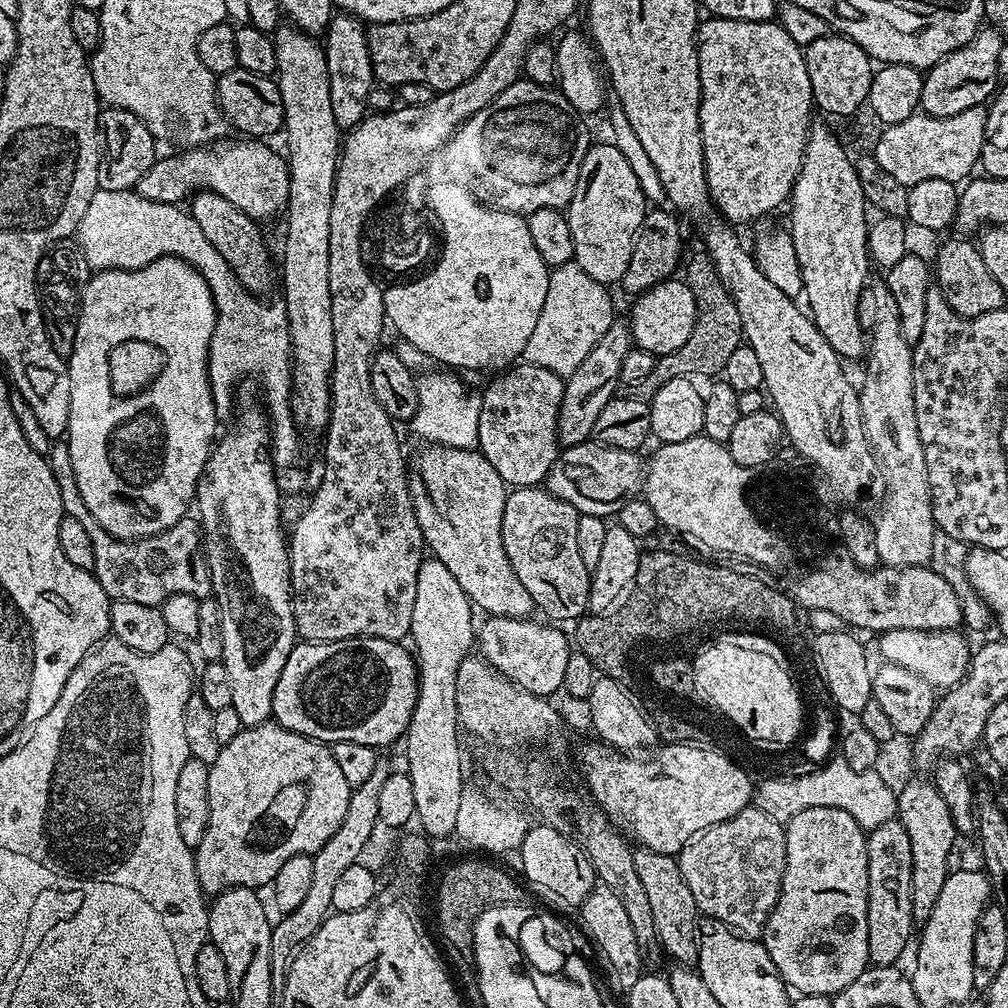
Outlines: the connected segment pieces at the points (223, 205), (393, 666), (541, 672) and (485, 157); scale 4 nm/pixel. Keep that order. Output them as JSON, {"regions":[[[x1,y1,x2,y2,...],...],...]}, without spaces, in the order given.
{"regions":[[[204,189,191,197,189,206,189,215,197,222,206,240,226,259,239,283,253,295,266,296,273,288,274,280,276,281,276,266,272,264,272,258,259,230,259,223,231,205,226,198]],[[377,636,297,643,286,658,286,666,282,666,282,678,278,678,278,686,274,686,272,714,275,723,329,746,349,740,383,750,387,744,395,740,397,743,410,726,420,685,418,665,413,653,407,647,404,649,404,646,403,643]],[[488,616,485,624,478,628,478,652,488,663,495,666,498,671,508,680,527,692,533,692,536,696,552,698,564,687,566,678,566,662,570,658,573,649,570,647,570,640,563,636,551,623,540,625,535,624,535,619,529,618,519,620,518,618,506,618,505,616]],[[523,78,515,80,490,106,478,110,449,138,442,149,443,175,462,186,462,190,470,190,481,204,500,212,527,214,547,208,567,209,574,198,574,186,578,186,580,164,590,147,584,122,585,117,555,87]]]}

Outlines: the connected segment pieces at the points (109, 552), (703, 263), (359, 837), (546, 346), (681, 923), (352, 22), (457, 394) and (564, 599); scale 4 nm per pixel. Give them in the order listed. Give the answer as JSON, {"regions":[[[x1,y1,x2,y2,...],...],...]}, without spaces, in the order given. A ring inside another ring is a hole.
{"regions":[[[53,443,46,459,54,474,54,482,58,482,58,494,62,494,65,516,76,516,78,522,86,526,86,534,90,534,90,543,94,545,92,572,102,590,106,590,109,600,142,602,142,606,164,606,171,596,193,596,196,602,212,596,200,521,195,515,183,516,174,522,174,526,141,540,119,540,102,530,94,514,86,510,86,502,82,502,82,493,78,491,78,478,74,478,74,462,70,462,67,443]],[[703,250,697,252,697,256,692,256,689,260,687,257,682,268,682,279,685,284,690,286,690,294,694,294,696,299,694,330,690,334,690,338,686,338,686,342,678,350,665,356,656,357,656,365,653,370,638,384,641,397,651,398,673,378,682,378,683,376,719,377,723,373,730,354,734,354,734,350,742,342,738,306,733,302,732,295,726,290,722,278,718,278,718,270,711,258,708,257,707,252]],[[377,762,374,766,374,774,370,774,370,778,366,778,366,782,362,782,362,786,353,788,350,794,350,806,346,806,346,815,342,817,342,826,338,826,338,830,334,830,334,834,330,834,326,846,322,846,312,856,314,862,314,875,310,881,310,890,306,894,299,906,294,910,283,913,272,925,272,933,270,934,270,958,272,959,272,991,280,993,286,986,286,974,288,966,292,962,296,951,308,941,318,930,318,926,322,926,322,922,333,911,332,903,334,902,334,889,338,882,338,878,346,870,350,870,350,866,357,864,356,859,362,853,362,846,370,840,371,831,374,826,380,822,378,814,378,794,382,790,382,782,386,782,390,768,384,765,384,762]],[[575,262,555,265,548,278,546,302,542,302,542,314,538,314,538,326,534,326,534,334,530,334,530,342,526,342,523,359,527,363,542,366,565,378,574,374,574,370,582,366,586,354,594,350,598,338,602,338,602,334,610,330,614,313,612,313,612,296,608,292,611,291,605,285,594,282,594,278,590,278,590,274,586,274,586,270,582,270,582,266,578,266]],[[640,848,634,851,634,870,638,870,638,878,646,890,654,918,654,930,665,957,677,964,695,966,700,953,698,909,694,894,690,894,690,886,686,886,686,878,682,878,680,873,679,859,676,856,658,854,649,848]],[[333,15,323,33,322,47,326,54,326,70,330,74,330,107,334,110,334,122,338,122,342,130,351,130,369,115,368,99,374,85,365,25,354,16]],[[427,372,416,381,418,410,410,421,410,427,429,445,475,449,478,445,480,396,471,396,467,386,456,377,459,375,443,376,440,372]],[[513,487,502,514,502,546,518,582,526,586,537,609,553,621,575,622,588,612,590,570,578,555,578,518,580,513,554,498,543,487]]]}

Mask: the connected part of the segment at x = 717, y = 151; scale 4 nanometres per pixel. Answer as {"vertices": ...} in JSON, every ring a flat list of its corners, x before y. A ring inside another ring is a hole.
{"vertices":[[717,16,705,19,696,30,696,53,698,54,698,74,700,75,700,133,702,134,702,150,706,162,706,182,708,193,712,195,712,202,717,212,725,220,733,225,748,224,767,212,772,212,780,203,787,201,792,195,792,187,798,178,798,170,802,170,804,151,806,150,806,138,808,137,808,126,813,123,814,101,810,90,810,74,806,70,804,61,804,48,779,22,763,20,762,22,738,22,730,18,718,18]]}

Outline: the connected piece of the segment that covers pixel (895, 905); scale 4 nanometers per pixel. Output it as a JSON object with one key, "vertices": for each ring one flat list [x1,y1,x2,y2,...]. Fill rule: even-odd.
{"vertices":[[898,818,882,822,882,826,871,829,866,836,868,842,868,959,876,966,892,966,896,959,908,948,908,939,913,939,914,925,912,923,912,855,910,854,910,837,906,835,906,826]]}

